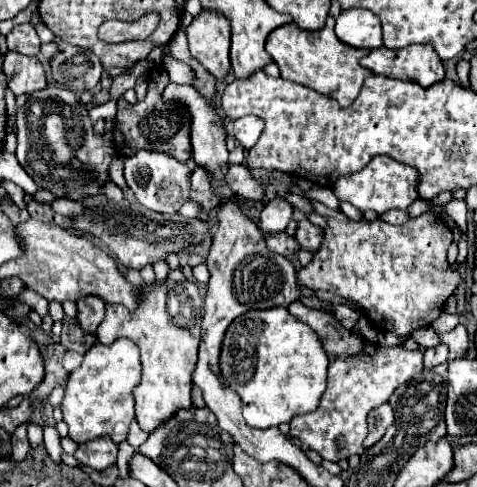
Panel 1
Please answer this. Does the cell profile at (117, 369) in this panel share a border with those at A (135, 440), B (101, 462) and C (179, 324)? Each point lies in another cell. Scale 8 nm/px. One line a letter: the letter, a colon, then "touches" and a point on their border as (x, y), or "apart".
A: touches (129, 428)
B: touches (100, 436)
C: touches (141, 366)

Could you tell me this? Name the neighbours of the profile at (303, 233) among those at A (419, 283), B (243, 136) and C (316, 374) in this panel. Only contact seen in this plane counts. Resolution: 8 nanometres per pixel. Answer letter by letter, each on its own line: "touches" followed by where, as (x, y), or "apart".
A: touches (322, 241)
B: apart
C: apart

